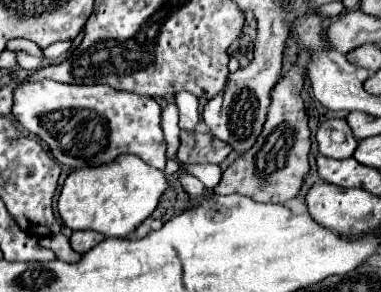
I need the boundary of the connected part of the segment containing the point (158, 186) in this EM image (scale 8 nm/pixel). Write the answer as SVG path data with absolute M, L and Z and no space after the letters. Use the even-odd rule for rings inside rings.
M129 155L119 157L117 161L103 167L85 167L79 171L71 171L63 183L57 205L63 223L73 229L73 235L69 237L71 247L83 255L105 237L129 237L155 211L165 189L165 173L157 173L157 169L153 169L139 157ZM99 233L105 237L101 237Z

